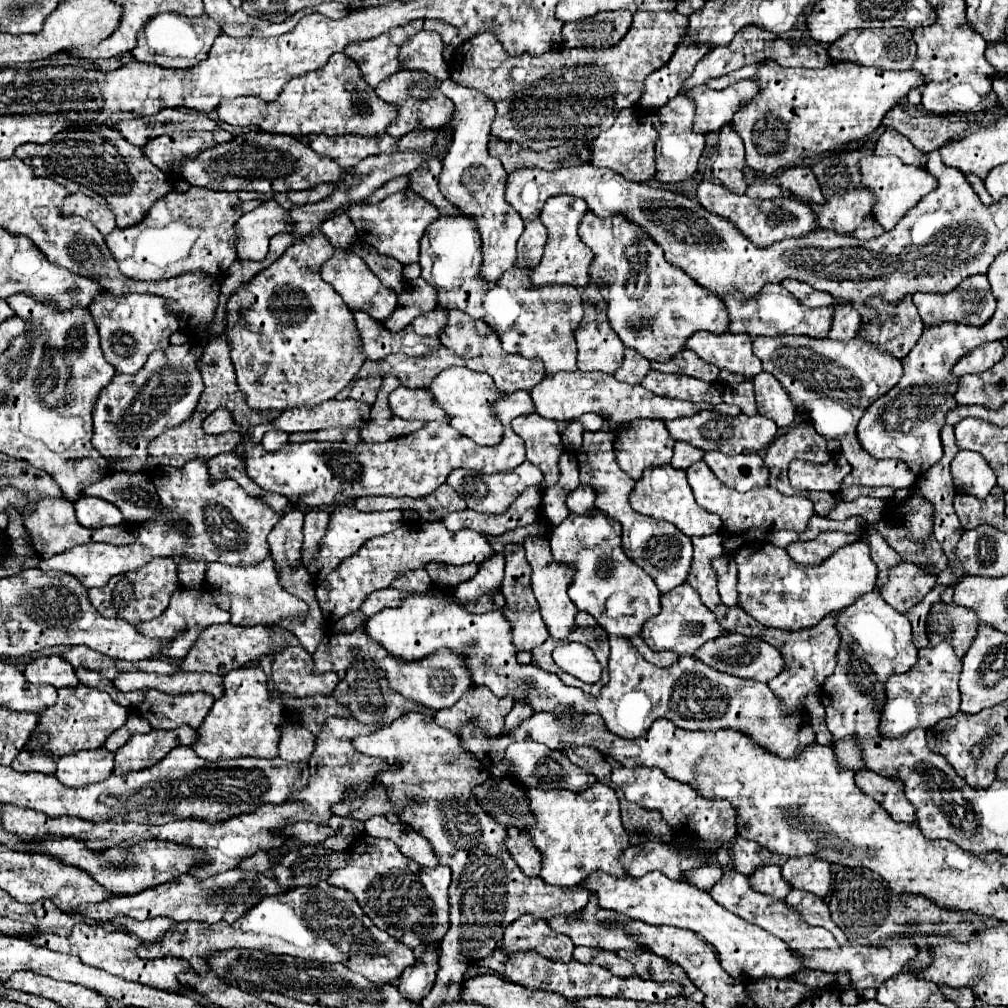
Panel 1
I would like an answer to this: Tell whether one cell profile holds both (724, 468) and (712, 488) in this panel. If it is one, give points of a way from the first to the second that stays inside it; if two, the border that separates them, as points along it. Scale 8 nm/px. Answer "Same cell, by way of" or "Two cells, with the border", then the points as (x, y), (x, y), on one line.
Two cells, with the border (703, 460), (710, 468), (710, 471), (730, 489), (746, 492), (750, 491), (750, 489), (768, 486)

